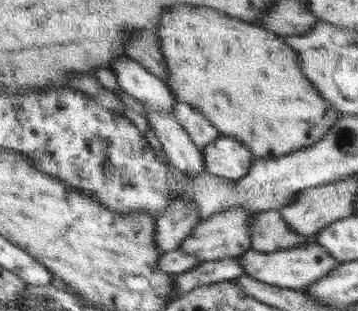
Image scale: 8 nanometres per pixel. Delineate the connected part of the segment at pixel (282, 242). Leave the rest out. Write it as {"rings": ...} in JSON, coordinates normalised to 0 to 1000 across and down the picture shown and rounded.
{"rings":[[[757,672],[704,695],[693,720],[701,797],[723,810],[768,810],[877,778],[883,756],[844,765],[788,704],[782,672]]]}

